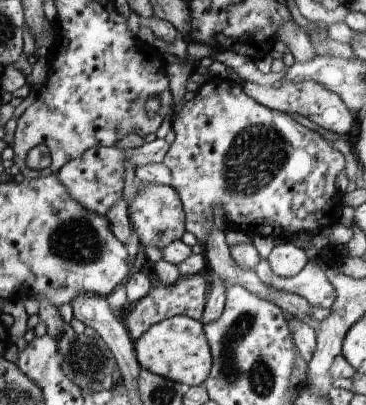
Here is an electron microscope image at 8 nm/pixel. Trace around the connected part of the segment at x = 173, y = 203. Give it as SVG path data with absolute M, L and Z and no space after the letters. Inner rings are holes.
M143 183L139 185L134 202L128 206L133 231L139 236L141 245L162 250L171 242L179 241L186 232L186 212L181 196L174 188L166 185Z

